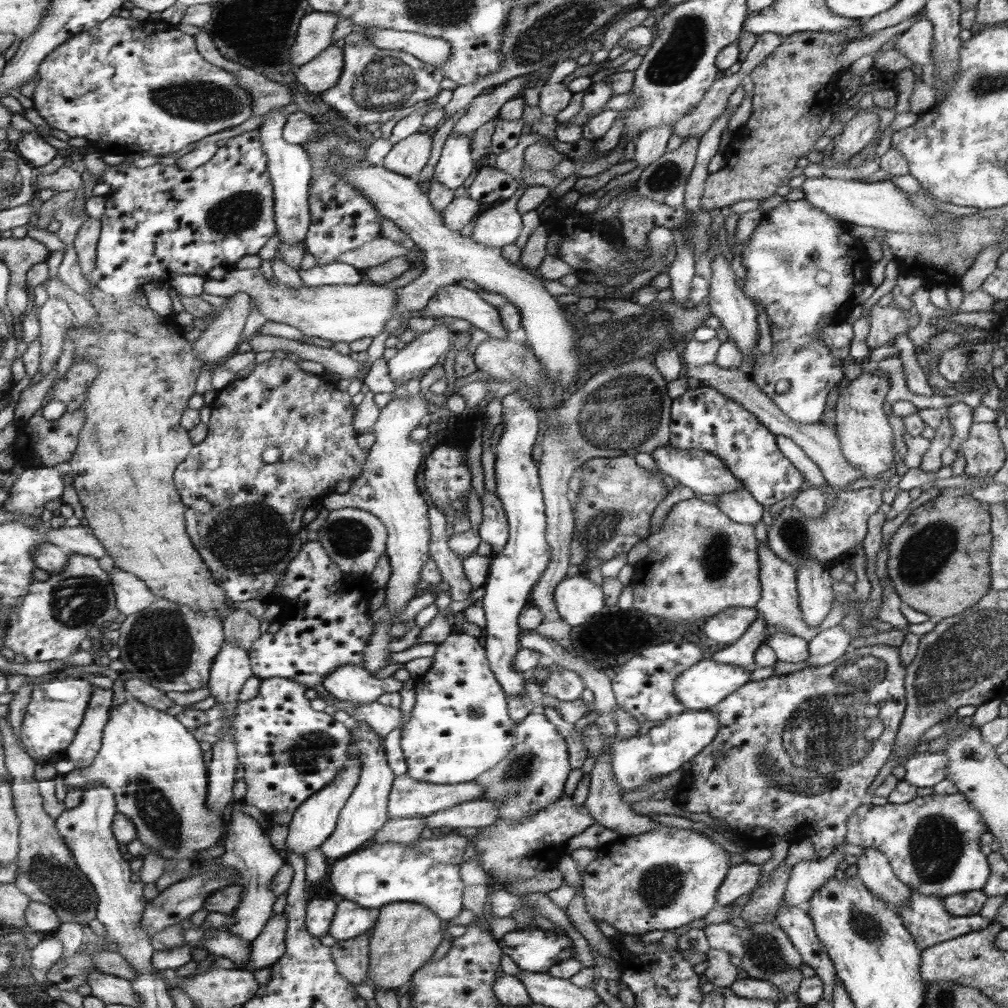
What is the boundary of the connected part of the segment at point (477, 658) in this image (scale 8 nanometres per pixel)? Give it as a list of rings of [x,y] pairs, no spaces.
[[[462,611],[455,614],[451,633],[438,645],[429,672],[416,678],[416,705],[401,728],[407,775],[420,782],[472,782],[505,760],[517,743],[508,696],[490,668],[482,638],[462,632],[460,624],[466,621]]]

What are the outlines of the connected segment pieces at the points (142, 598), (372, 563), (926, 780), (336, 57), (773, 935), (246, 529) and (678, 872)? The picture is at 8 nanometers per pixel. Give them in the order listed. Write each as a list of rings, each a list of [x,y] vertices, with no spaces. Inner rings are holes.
[[[116,566],[107,573],[111,576],[110,582],[116,595],[116,608],[120,613],[126,616],[140,613],[158,600],[158,596],[155,596],[147,583],[142,582],[137,575]]]
[[[354,507],[330,510],[326,522],[317,530],[318,540],[329,553],[329,557],[341,567],[346,574],[359,576],[370,575],[385,555],[388,548],[388,527],[370,511]]]
[[[915,752],[904,762],[906,779],[910,784],[920,788],[933,787],[948,776],[948,757],[942,753]]]
[[[340,43],[331,44],[315,59],[299,66],[295,75],[309,93],[321,93],[337,85],[344,72],[344,66],[344,47]]]
[[[728,922],[704,926],[709,946],[712,949],[729,952],[740,970],[745,970],[750,977],[775,984],[781,994],[782,1002],[789,994],[796,994],[804,975],[800,965],[804,963],[801,953],[794,947],[790,936],[776,922],[752,924],[741,929]]]
[[[271,357],[265,362],[258,363],[249,375],[231,381],[222,390],[218,391],[209,406],[211,407],[211,417],[207,423],[208,432],[206,437],[202,442],[194,445],[193,450],[188,453],[186,461],[182,462],[173,474],[181,501],[184,506],[187,506],[185,510],[185,528],[192,544],[210,569],[214,582],[226,591],[226,596],[232,602],[244,602],[244,600],[264,601],[270,598],[270,594],[274,592],[275,586],[280,582],[279,578],[289,568],[290,561],[301,552],[303,544],[294,544],[294,534],[298,534],[298,530],[302,528],[302,517],[308,507],[313,502],[322,501],[341,480],[356,482],[361,477],[362,471],[365,470],[369,450],[360,448],[358,445],[358,431],[353,425],[357,408],[355,404],[350,402],[350,395],[336,388],[336,384],[330,384],[330,382],[318,378],[316,374],[304,371],[292,359],[284,358],[281,360],[280,358]],[[268,446],[276,446],[282,452],[280,458],[274,464],[266,464],[263,460],[262,452]]]
[[[658,825],[654,830],[650,832],[643,832],[638,836],[624,836],[619,835],[618,839],[612,844],[602,846],[597,849],[598,856],[594,859],[585,870],[582,875],[583,879],[583,893],[585,898],[585,907],[588,914],[594,920],[603,920],[608,922],[618,930],[621,934],[626,933],[629,935],[643,935],[655,930],[674,930],[678,928],[686,928],[690,922],[698,918],[705,917],[712,909],[716,908],[717,904],[717,892],[722,884],[724,878],[726,878],[727,870],[731,867],[730,853],[724,849],[716,841],[710,840],[706,834],[696,831],[694,829],[686,828],[674,828],[666,825]]]

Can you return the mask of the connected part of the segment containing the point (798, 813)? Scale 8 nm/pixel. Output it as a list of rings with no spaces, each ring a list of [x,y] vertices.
[[[877,644],[849,649],[841,658],[828,664],[828,666],[804,668],[793,674],[784,674],[784,676],[772,675],[766,680],[750,680],[741,689],[730,693],[725,701],[712,706],[712,709],[709,710],[718,717],[718,733],[716,733],[714,741],[706,746],[706,749],[702,749],[686,765],[688,766],[688,771],[684,773],[684,777],[676,789],[672,801],[676,806],[690,813],[707,812],[712,818],[718,817],[722,823],[728,823],[733,832],[736,832],[743,839],[753,840],[765,835],[784,836],[784,834],[792,834],[792,832],[798,830],[796,822],[814,822],[814,838],[810,839],[820,858],[827,857],[836,850],[837,846],[846,843],[847,818],[854,814],[854,810],[858,810],[860,806],[864,806],[870,801],[867,798],[868,787],[892,754],[898,728],[900,728],[906,709],[905,675],[906,670],[902,668],[899,648]]]

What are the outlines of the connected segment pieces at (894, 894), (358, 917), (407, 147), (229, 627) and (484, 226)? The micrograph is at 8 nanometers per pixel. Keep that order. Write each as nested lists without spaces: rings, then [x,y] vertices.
[[[864,849],[856,868],[858,879],[877,898],[898,909],[909,903],[911,888],[895,875],[889,858],[881,850]]]
[[[342,899],[337,904],[328,934],[336,938],[336,941],[349,940],[369,932],[374,924],[376,922],[371,909],[350,899]]]
[[[416,133],[397,142],[384,157],[383,166],[406,177],[419,177],[419,173],[430,160],[432,133]]]
[[[235,607],[233,611],[223,619],[225,631],[224,642],[231,642],[242,650],[249,652],[255,640],[264,636],[260,632],[262,620],[250,615],[246,609]]]
[[[512,197],[498,205],[485,207],[474,220],[474,230],[470,237],[484,246],[500,249],[516,242],[523,229],[517,202],[518,198]]]

